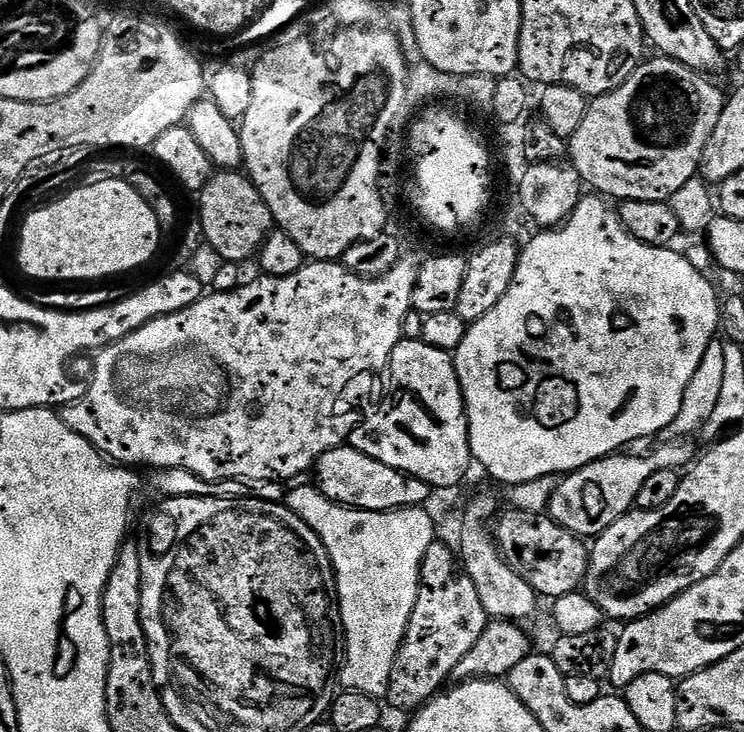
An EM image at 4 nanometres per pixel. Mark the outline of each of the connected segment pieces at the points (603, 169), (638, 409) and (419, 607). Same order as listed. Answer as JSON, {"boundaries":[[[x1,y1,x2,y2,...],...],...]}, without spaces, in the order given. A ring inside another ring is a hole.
{"boundaries":[[[657,55,655,59,648,58,641,62,634,74,630,74,630,78,626,78,626,82,613,92,595,97,589,103,582,126,578,126,576,133,570,137,570,163,580,179,589,189,616,202,667,201,686,182,696,178,706,142,710,142,710,134,714,134,714,128,722,117,726,92,712,81,715,79,711,75,694,70,668,56]],[[585,195,563,224,551,230,537,231,537,236,520,248,520,260,506,294,502,294,500,301,486,315,469,324,466,338,462,338,456,347,456,373,464,395,464,409,468,412,468,441,472,447,472,459,500,484,529,484,543,476,556,478,561,474,577,472,582,466,603,456,627,449,624,447,635,440,656,436,663,428,664,431,671,429,678,410,682,410,682,398,686,394,686,386,690,386,690,378,694,378,694,370,698,370,710,342,717,339,722,300,716,297,715,286,682,253,675,252,675,247,652,248,634,238,620,220,619,211,611,206,607,199,599,195]],[[434,542,422,558,418,598,414,602,404,641,394,658,394,670,390,674,386,700,396,708,416,710,437,695,445,687,444,679,447,681,451,677,454,666,458,666,458,662,462,662,462,658,466,658,466,654,474,650,476,638,482,634,484,625,490,620,478,598,478,586,470,582,470,578,458,563,457,553,453,549,451,552,446,545,440,543]]]}

